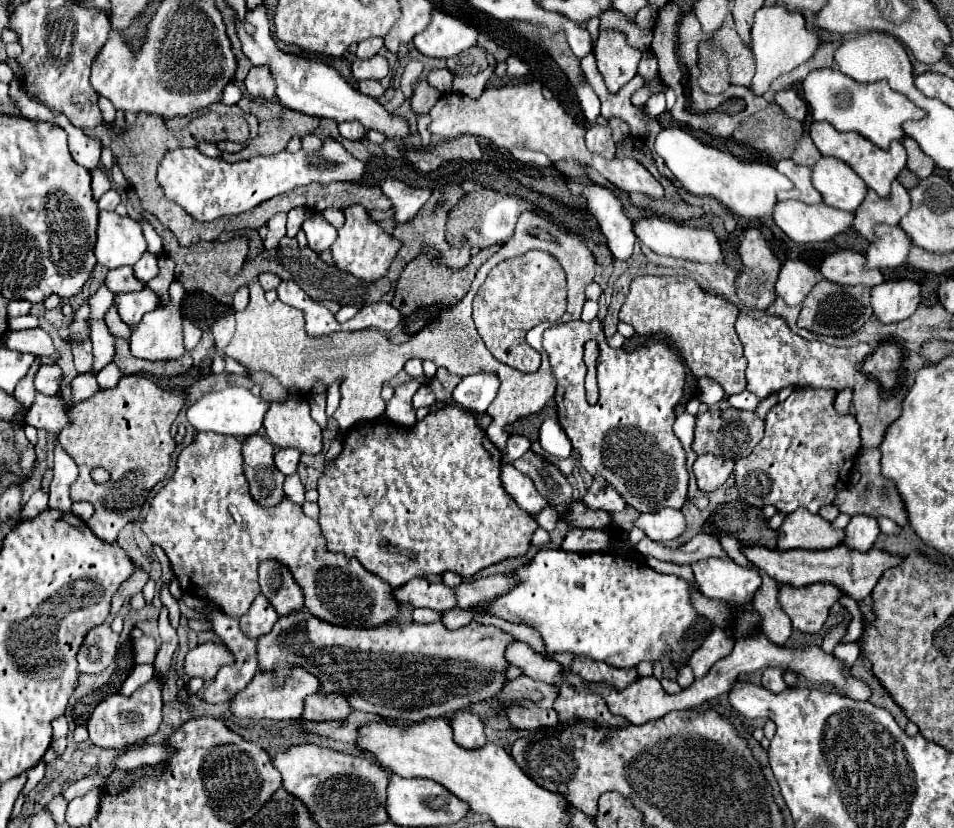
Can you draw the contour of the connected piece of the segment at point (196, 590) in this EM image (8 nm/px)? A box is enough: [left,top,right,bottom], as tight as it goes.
[142,433,400,627]

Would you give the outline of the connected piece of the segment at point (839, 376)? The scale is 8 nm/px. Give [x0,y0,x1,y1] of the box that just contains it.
[736,313,906,447]

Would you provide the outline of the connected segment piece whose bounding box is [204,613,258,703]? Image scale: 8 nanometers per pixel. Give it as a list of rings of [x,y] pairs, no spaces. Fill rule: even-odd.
[[[224,613],[214,617],[214,631],[232,649],[232,653],[236,655],[236,663],[218,671],[218,677],[204,691],[204,701],[206,703],[224,703],[224,701],[230,701],[234,697],[234,693],[242,691],[250,683],[250,679],[256,675],[258,639],[246,637],[240,631],[238,621],[228,619]]]

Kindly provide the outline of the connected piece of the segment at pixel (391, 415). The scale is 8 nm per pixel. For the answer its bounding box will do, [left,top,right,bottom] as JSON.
[386,379,424,427]

